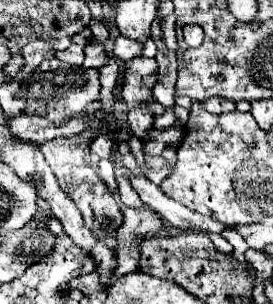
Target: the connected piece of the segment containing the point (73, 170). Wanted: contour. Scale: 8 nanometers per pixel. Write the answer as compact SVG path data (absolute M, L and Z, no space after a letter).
M93 123L91 129L87 129L79 135L57 137L57 139L51 139L51 141L41 145L41 151L47 159L47 163L51 165L59 185L63 187L63 191L67 191L67 195L71 195L71 199L75 201L75 205L83 213L87 229L93 231L93 233L99 229L99 223L103 223L103 215L111 215L111 219L119 219L123 223L123 215L121 215L121 209L119 209L119 203L117 203L115 195L107 189L103 179L99 177L97 167L89 159L89 143L95 137L95 133L99 133L97 123Z

